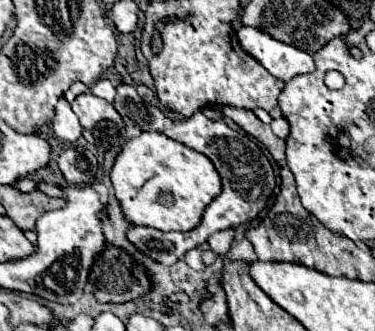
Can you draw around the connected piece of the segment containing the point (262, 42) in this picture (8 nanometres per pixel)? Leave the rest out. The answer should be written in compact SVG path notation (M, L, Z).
M241 26L237 30L237 40L239 40L241 48L249 56L253 56L277 80L289 82L291 78L295 78L299 74L309 74L315 70L311 54L297 50L295 46L287 46L287 44L263 34L257 28Z

